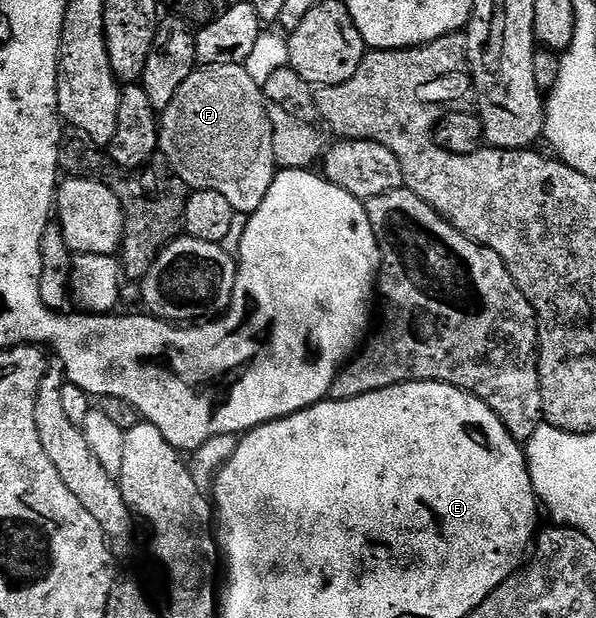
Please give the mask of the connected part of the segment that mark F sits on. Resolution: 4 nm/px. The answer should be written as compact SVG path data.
M207 64L194 72L176 90L176 98L161 109L158 125L158 146L166 155L168 167L190 190L212 190L224 194L235 213L252 214L264 202L276 175L272 154L272 122L268 118L264 88L248 76L240 64Z

